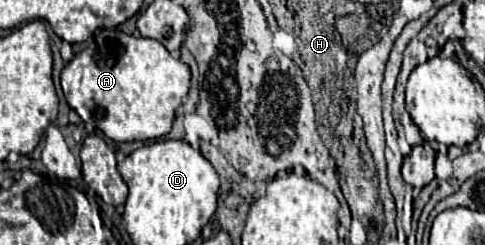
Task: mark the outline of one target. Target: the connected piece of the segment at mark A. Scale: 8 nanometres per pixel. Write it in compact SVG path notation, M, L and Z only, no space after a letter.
M101 29L91 41L61 73L69 107L115 143L149 141L167 135L175 119L175 107L181 105L191 85L189 67L173 59L159 41L125 35L119 29Z

